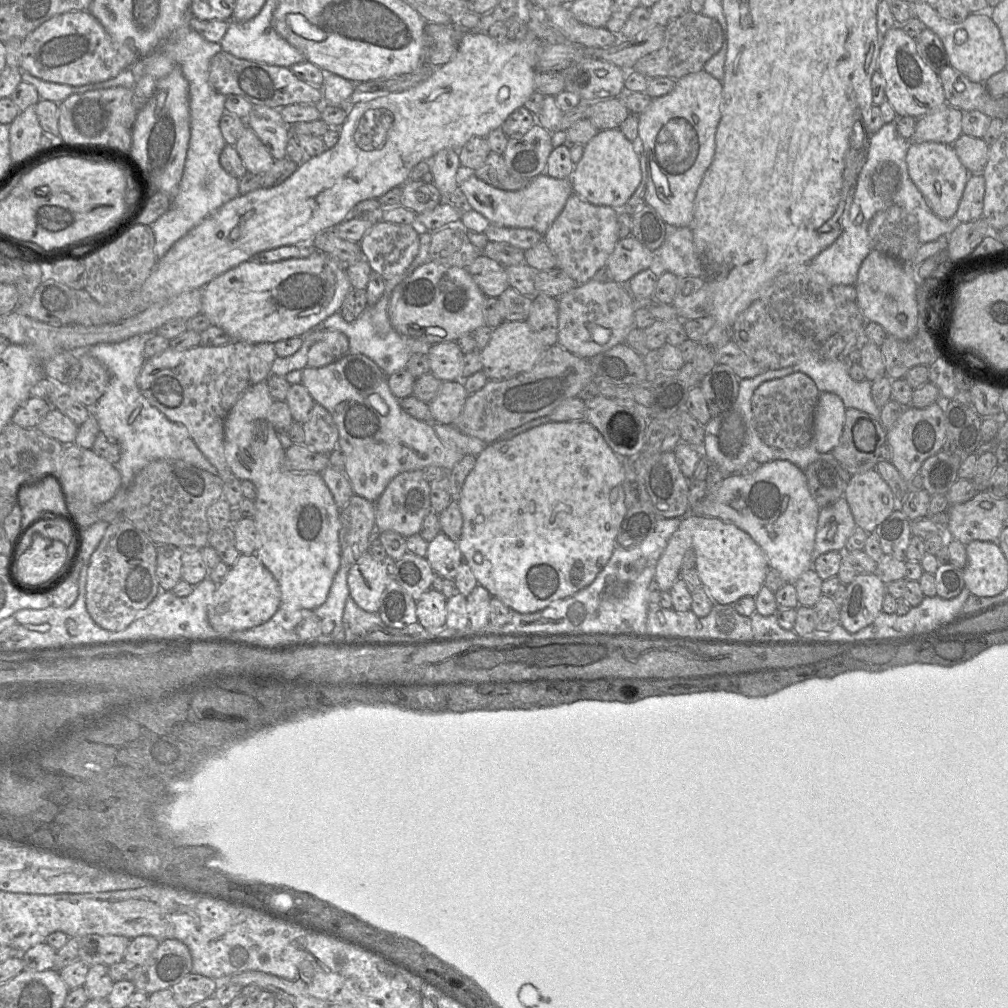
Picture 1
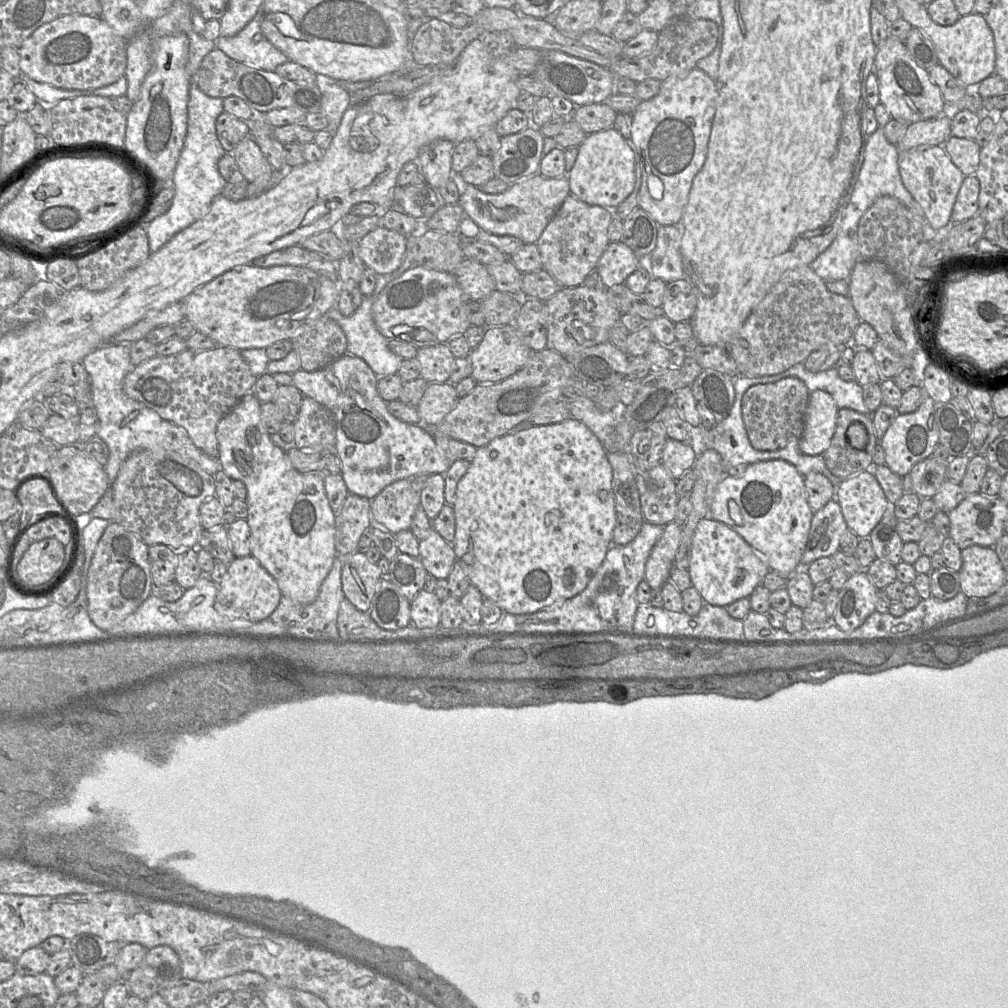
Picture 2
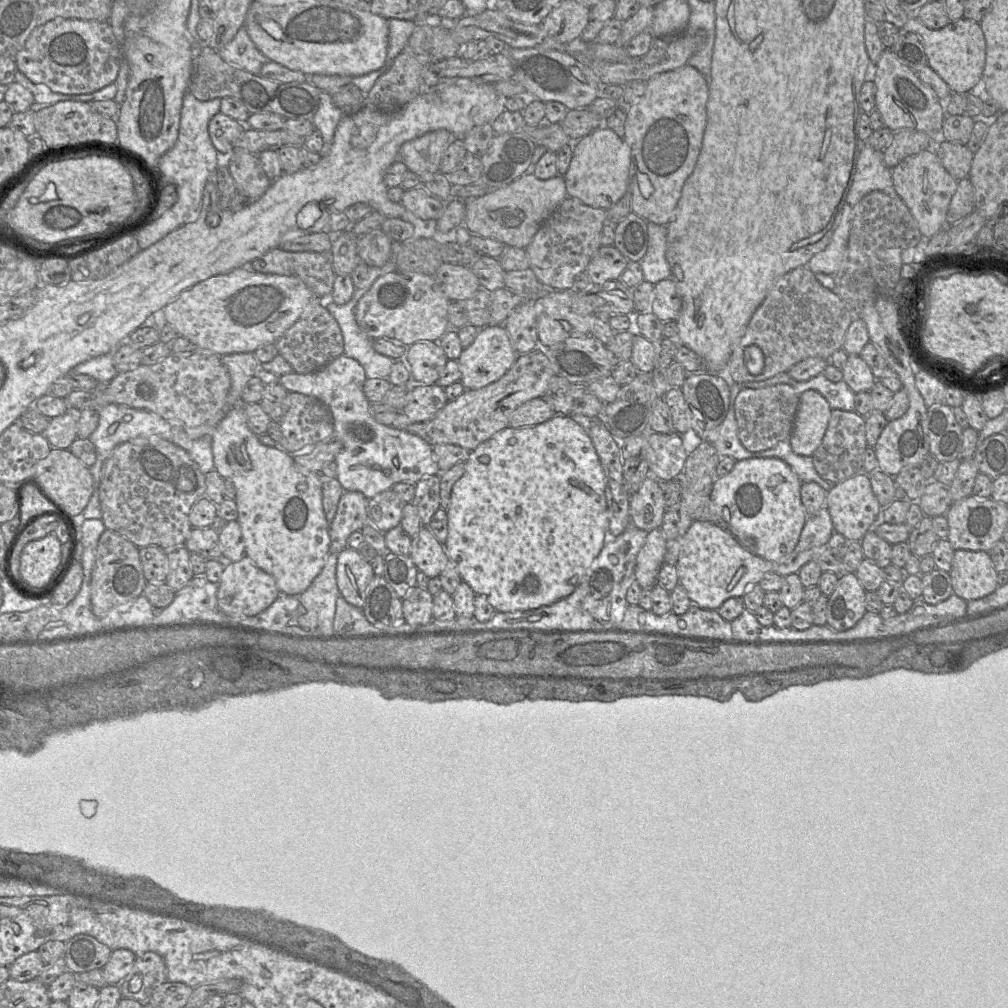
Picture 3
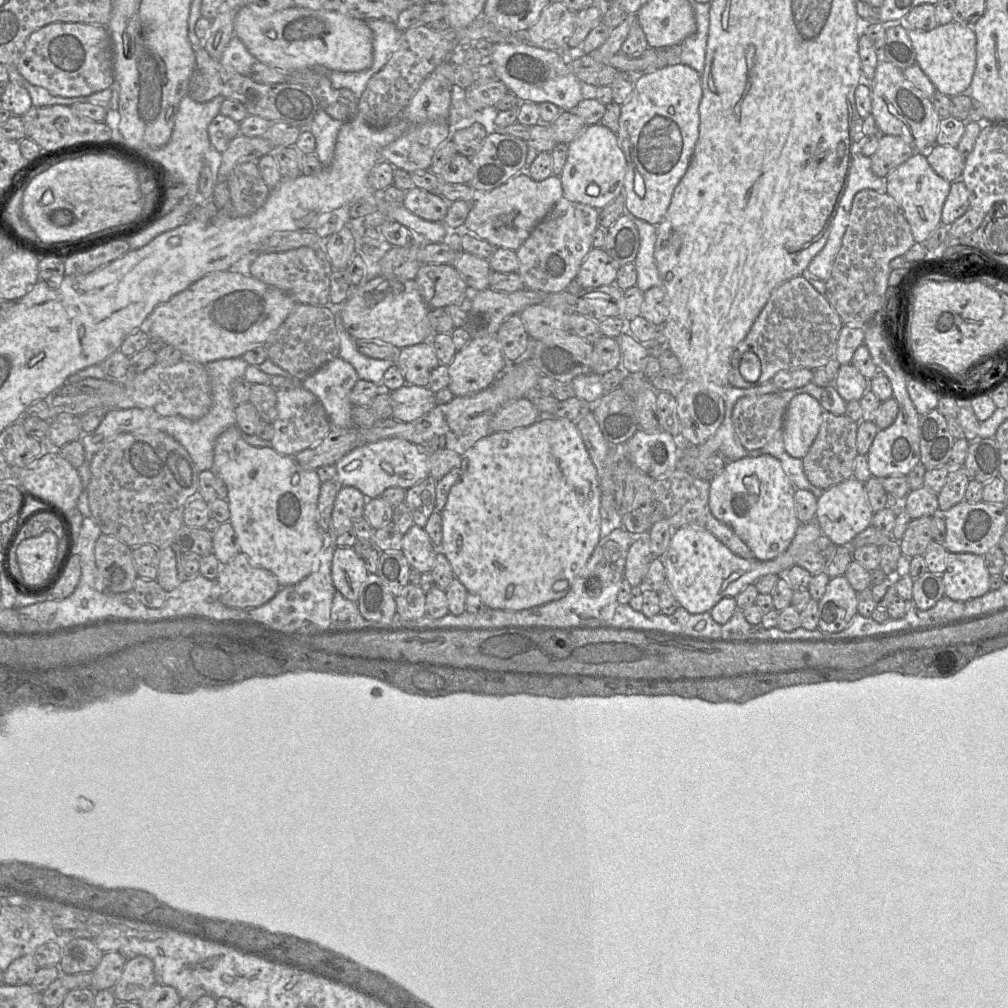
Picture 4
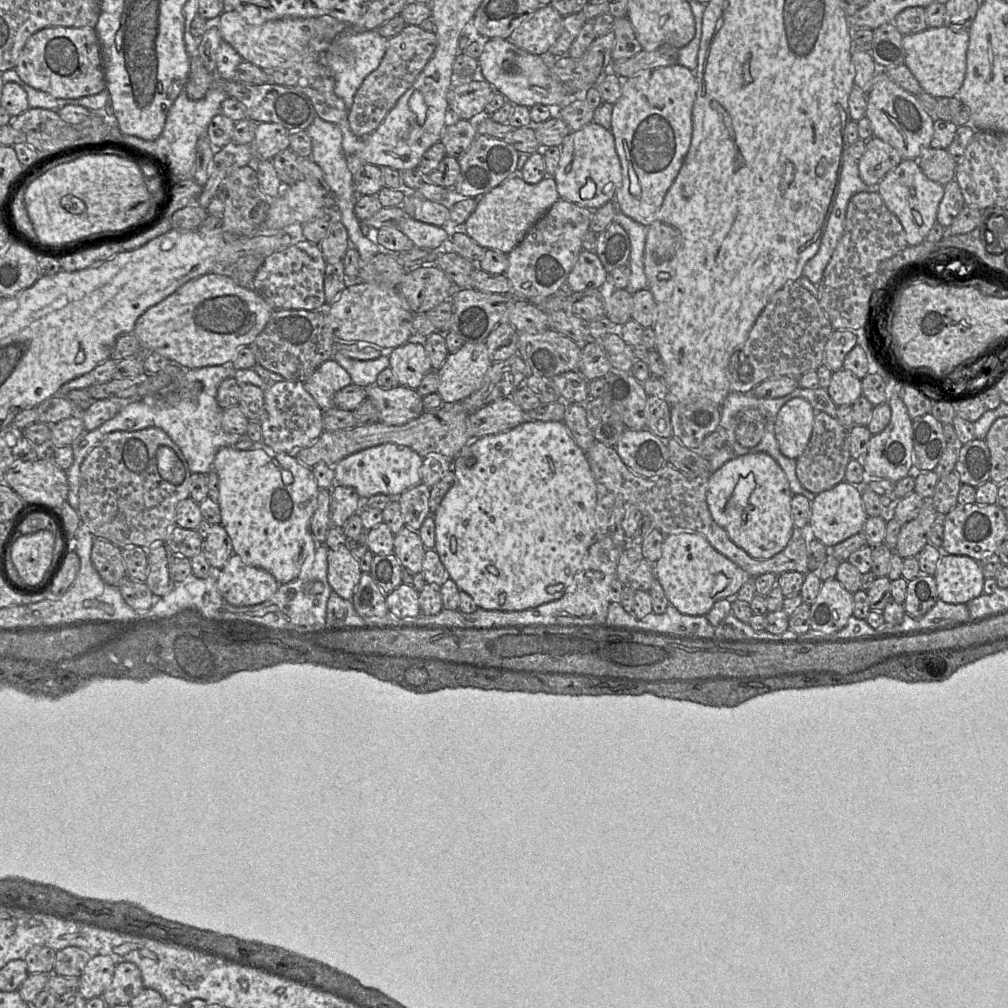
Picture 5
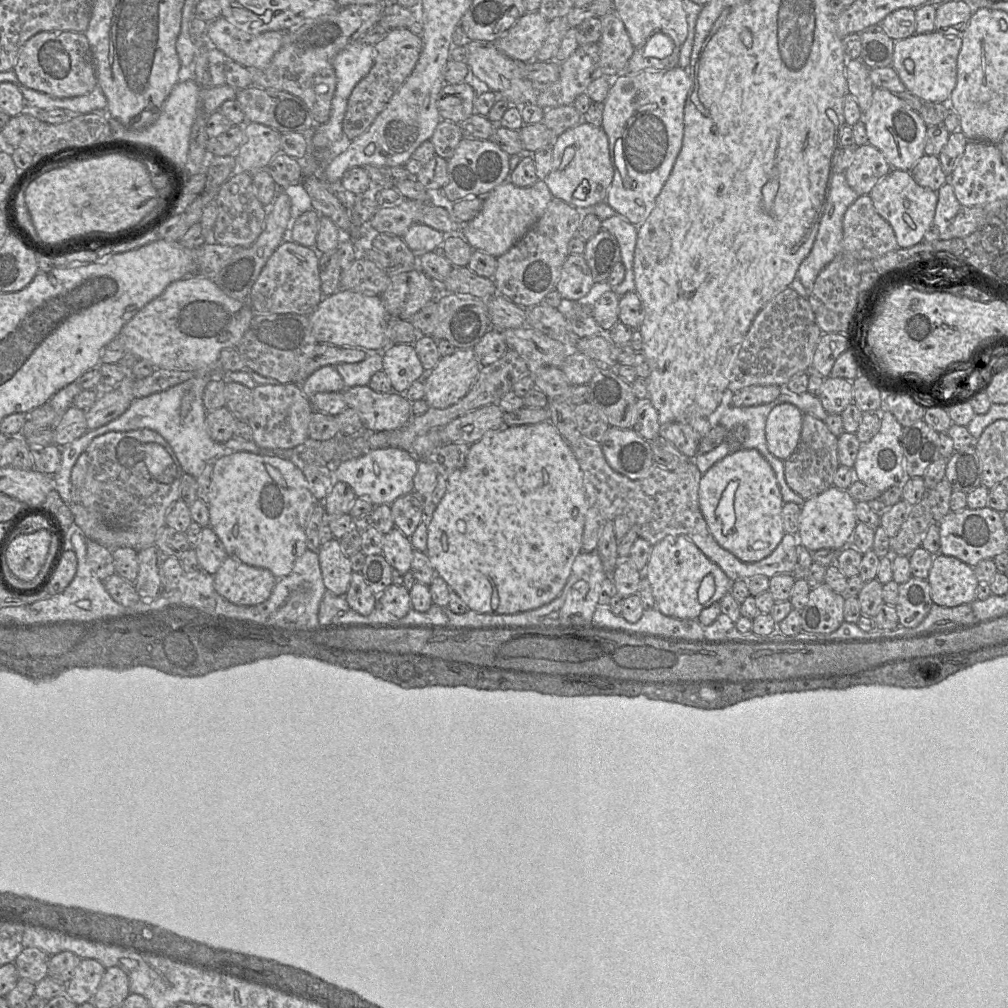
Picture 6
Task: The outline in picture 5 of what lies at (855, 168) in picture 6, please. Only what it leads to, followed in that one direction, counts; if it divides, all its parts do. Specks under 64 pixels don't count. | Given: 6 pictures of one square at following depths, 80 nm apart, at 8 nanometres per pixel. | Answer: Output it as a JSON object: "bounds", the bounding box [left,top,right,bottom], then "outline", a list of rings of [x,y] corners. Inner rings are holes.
{"bounds":[858,136,902,185],"outline":[[[872,136],[866,141],[865,151],[858,160],[859,176],[866,185],[876,185],[901,161],[902,157],[897,150]]]}

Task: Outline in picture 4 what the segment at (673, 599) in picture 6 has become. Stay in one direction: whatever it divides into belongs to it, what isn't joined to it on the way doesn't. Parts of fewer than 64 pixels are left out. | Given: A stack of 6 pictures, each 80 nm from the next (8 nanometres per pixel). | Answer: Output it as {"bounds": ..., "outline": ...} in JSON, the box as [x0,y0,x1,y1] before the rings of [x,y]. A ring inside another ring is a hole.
{"bounds":[661,520,823,614],"outline":[[[815,520],[800,524],[792,543],[781,555],[769,561],[760,561],[757,559],[746,560],[735,555],[712,533],[692,525],[687,525],[675,531],[670,545],[661,559],[666,570],[669,585],[681,606],[690,613],[699,614],[711,611],[712,608],[725,597],[736,597],[748,585],[754,584],[759,578],[765,575],[783,575],[789,568],[797,563],[800,550],[806,548],[809,544],[815,543],[821,535],[823,535],[822,531]]]}

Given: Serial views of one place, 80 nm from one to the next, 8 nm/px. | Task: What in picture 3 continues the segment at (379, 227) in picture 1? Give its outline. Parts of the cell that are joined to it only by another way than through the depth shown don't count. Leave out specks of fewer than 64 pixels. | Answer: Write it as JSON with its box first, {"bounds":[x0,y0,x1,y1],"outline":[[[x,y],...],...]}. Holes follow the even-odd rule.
{"bounds":[358,229,393,267],"outline":[[[380,229],[358,237],[359,259],[368,266],[382,267],[393,258],[393,241]]]}

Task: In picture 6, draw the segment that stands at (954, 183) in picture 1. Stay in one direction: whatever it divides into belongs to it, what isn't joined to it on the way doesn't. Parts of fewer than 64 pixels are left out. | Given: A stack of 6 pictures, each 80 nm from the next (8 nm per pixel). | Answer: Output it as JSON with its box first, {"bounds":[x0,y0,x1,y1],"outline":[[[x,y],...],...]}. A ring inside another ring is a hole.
{"bounds":[868,169,937,248],"outline":[[[891,169],[868,193],[877,213],[893,228],[899,248],[908,248],[924,240],[924,234],[933,224],[937,191],[916,183],[910,171]]]}

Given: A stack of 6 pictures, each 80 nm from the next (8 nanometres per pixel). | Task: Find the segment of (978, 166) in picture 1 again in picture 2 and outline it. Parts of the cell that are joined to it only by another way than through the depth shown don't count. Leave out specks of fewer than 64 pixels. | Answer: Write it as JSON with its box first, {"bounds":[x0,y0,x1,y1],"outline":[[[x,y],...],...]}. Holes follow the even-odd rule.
{"bounds":[943,136,981,176],"outline":[[[951,136],[943,147],[964,176],[975,175],[980,162],[981,147],[974,140]]]}

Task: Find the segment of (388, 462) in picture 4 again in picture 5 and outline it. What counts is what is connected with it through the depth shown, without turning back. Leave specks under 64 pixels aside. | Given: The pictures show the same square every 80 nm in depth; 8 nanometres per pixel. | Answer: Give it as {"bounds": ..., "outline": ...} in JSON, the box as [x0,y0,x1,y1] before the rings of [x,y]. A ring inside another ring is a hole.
{"bounds":[333,443,423,499],"outline":[[[385,443],[353,453],[333,466],[335,484],[353,487],[359,496],[367,499],[377,494],[399,496],[421,483],[420,467],[423,457],[411,448]]]}

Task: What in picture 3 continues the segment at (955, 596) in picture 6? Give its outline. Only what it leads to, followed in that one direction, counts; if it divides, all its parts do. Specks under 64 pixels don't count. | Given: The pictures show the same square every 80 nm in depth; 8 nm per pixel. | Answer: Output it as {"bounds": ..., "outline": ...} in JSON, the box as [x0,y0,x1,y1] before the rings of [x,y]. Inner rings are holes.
{"bounds":[949,550,998,601],"outline":[[[955,550],[949,573],[953,593],[966,601],[987,596],[998,586],[998,572],[986,551]]]}

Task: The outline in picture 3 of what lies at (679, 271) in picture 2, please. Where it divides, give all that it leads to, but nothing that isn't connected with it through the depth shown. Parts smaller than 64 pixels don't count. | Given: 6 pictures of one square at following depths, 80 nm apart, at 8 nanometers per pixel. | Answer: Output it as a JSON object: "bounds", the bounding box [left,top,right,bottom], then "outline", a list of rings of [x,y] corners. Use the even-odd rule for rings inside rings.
{"bounds":[638,222,671,284],"outline":[[[648,222],[647,231],[647,251],[638,262],[644,281],[656,284],[671,277],[670,266],[665,257],[667,229],[666,225]]]}

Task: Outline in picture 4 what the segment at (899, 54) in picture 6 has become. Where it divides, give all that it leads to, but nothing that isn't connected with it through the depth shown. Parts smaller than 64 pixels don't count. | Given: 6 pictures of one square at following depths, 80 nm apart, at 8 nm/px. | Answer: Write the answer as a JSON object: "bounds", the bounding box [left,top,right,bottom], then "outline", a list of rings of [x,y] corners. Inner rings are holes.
{"bounds":[908,22,976,95],"outline":[[[950,22],[929,31],[908,30],[908,35],[916,54],[916,64],[938,92],[961,95],[970,87],[976,67],[976,35],[971,27]]]}

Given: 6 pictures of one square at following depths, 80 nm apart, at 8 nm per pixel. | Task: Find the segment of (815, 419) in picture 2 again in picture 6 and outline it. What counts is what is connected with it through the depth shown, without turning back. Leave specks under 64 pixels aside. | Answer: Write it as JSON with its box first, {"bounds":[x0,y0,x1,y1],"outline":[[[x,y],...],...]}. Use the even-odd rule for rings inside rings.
{"bounds":[765,403,802,460],"outline":[[[781,403],[770,411],[765,435],[775,457],[786,460],[793,453],[800,439],[802,419],[802,411],[791,403]]]}

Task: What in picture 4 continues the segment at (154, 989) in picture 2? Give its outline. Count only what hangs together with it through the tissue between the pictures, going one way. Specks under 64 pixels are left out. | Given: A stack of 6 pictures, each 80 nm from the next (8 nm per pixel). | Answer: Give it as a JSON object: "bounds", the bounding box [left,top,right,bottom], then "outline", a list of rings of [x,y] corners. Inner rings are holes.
{"bounds":[112,955,155,1003],"outline":[[[140,955],[126,962],[122,976],[112,990],[117,1001],[139,1003],[155,984],[153,961]]]}

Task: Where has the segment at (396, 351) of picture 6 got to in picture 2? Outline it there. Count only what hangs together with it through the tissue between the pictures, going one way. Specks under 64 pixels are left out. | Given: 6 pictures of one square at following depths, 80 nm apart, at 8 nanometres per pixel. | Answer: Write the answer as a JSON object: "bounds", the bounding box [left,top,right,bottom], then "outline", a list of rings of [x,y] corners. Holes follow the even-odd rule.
{"bounds":[416,343,456,383],"outline":[[[445,343],[419,348],[416,359],[421,365],[419,378],[428,383],[448,382],[456,360]]]}

